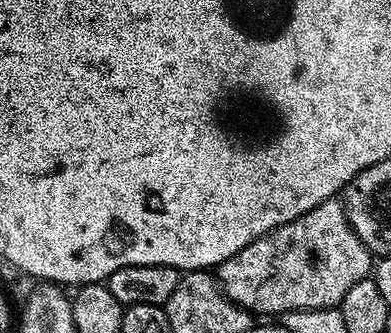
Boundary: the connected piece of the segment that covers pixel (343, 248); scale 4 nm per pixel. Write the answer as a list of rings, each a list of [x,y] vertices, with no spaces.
[[[342,198],[321,201],[309,213],[265,233],[257,241],[245,245],[241,253],[233,253],[217,268],[217,278],[223,291],[246,311],[259,315],[282,317],[287,311],[316,311],[322,307],[338,308],[345,293],[357,285],[357,281],[368,278],[373,271],[373,256],[370,249],[357,237],[347,223],[347,214]]]

